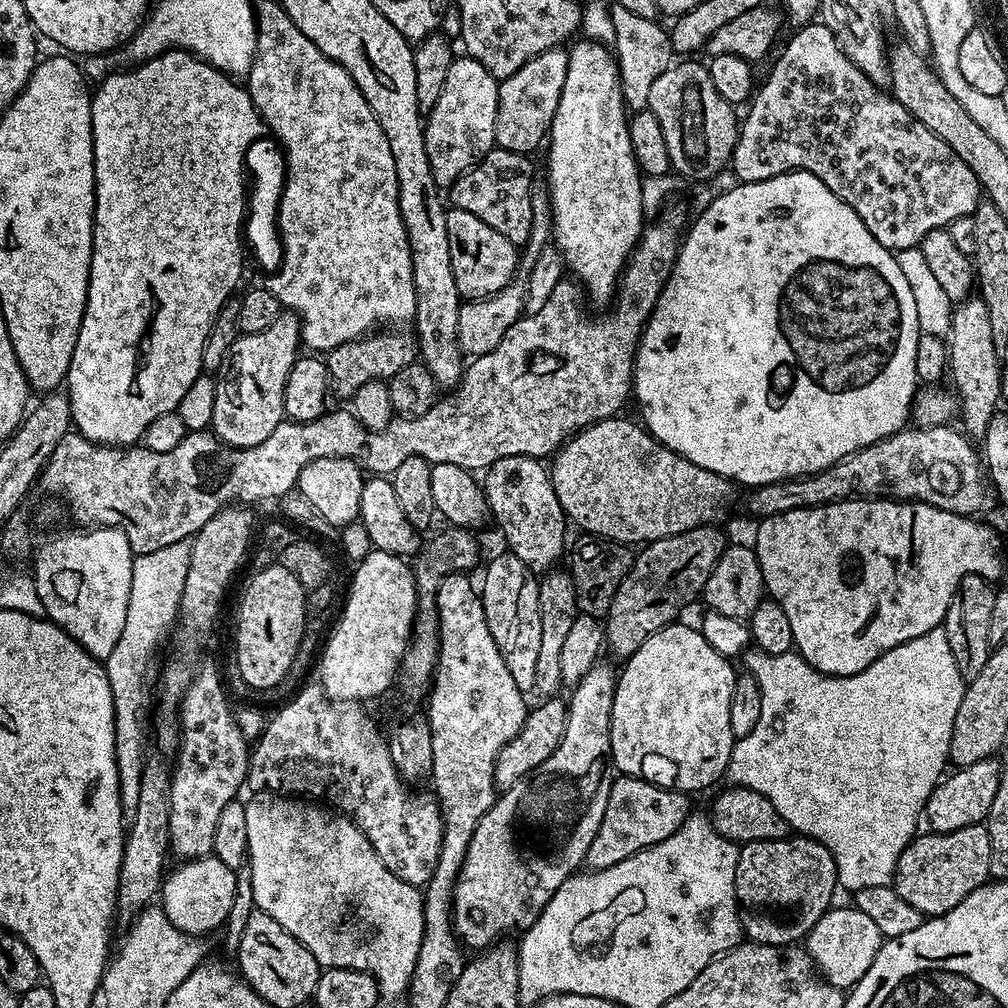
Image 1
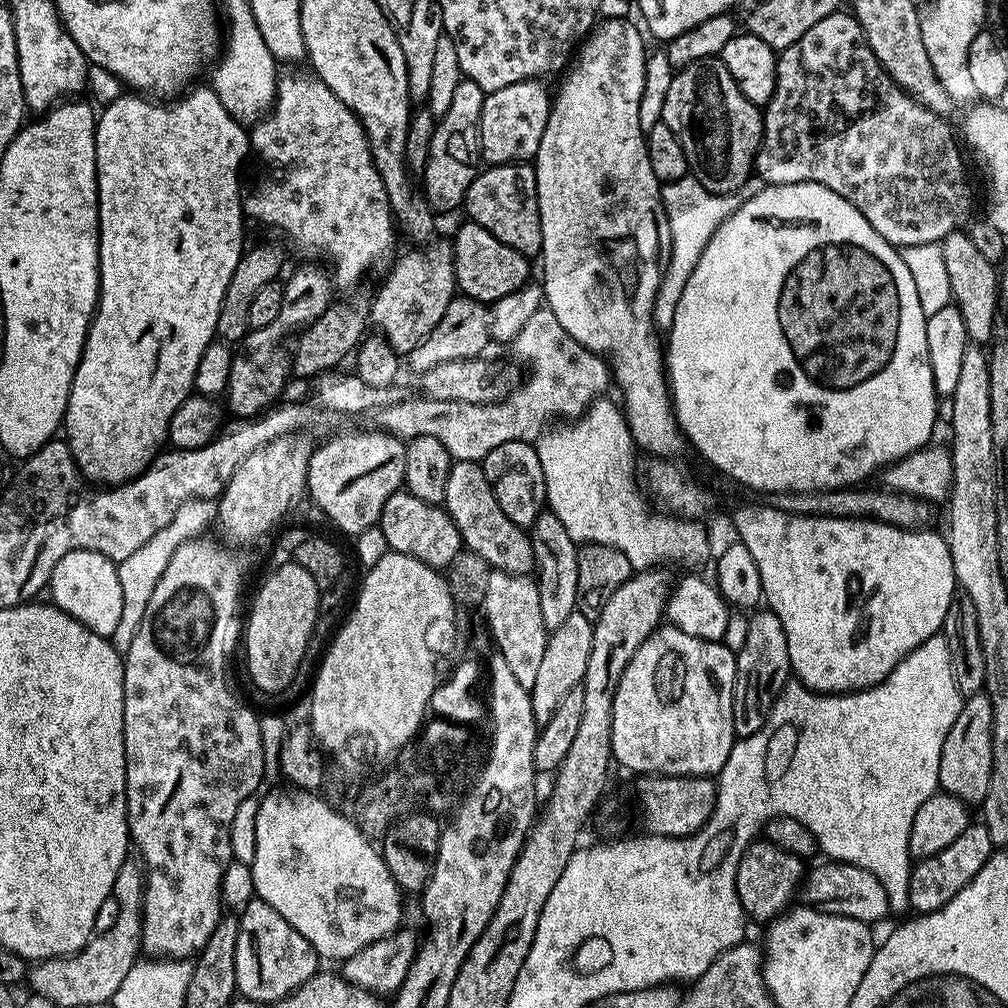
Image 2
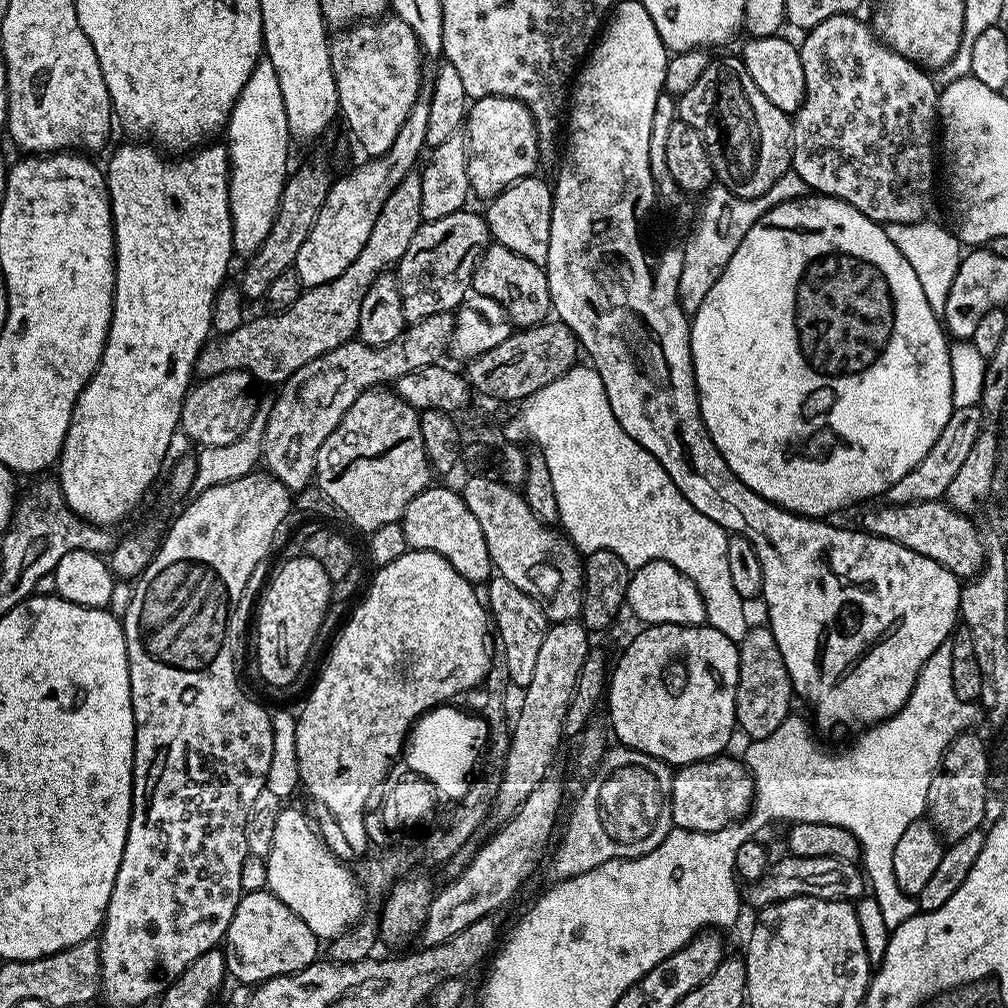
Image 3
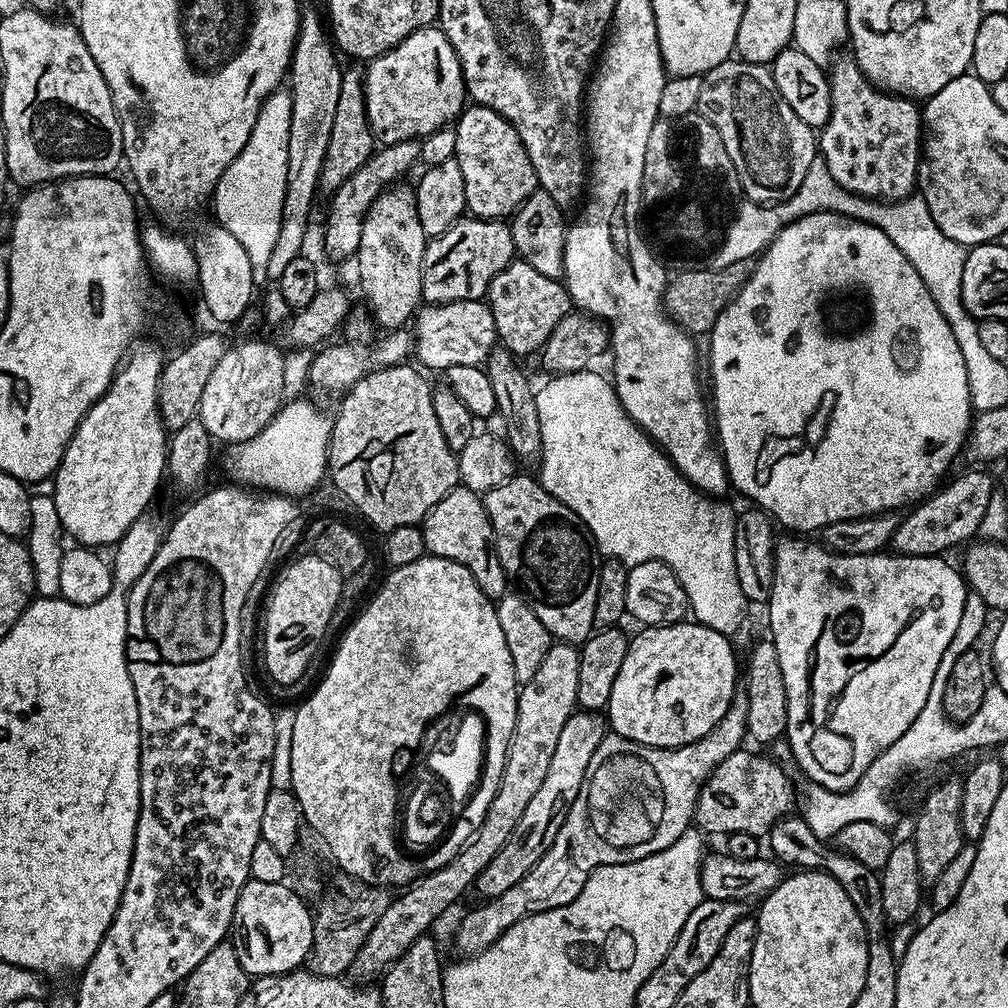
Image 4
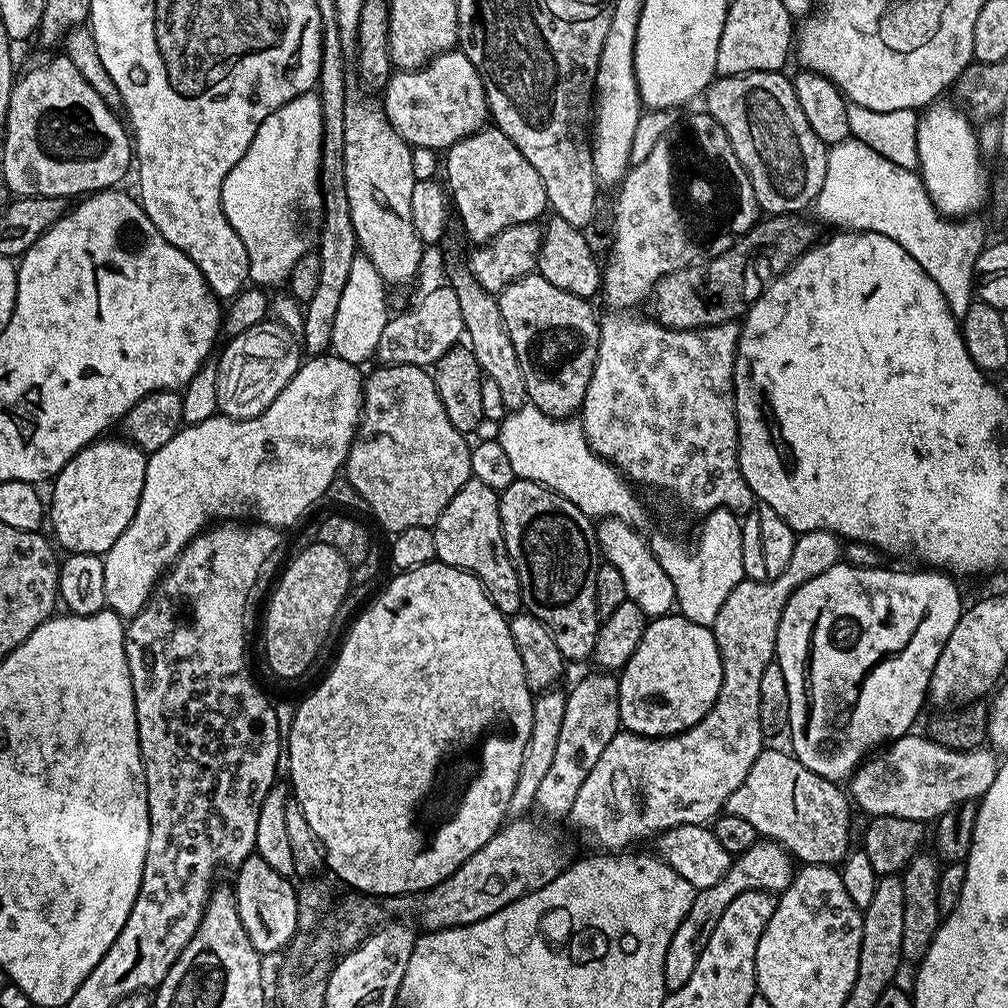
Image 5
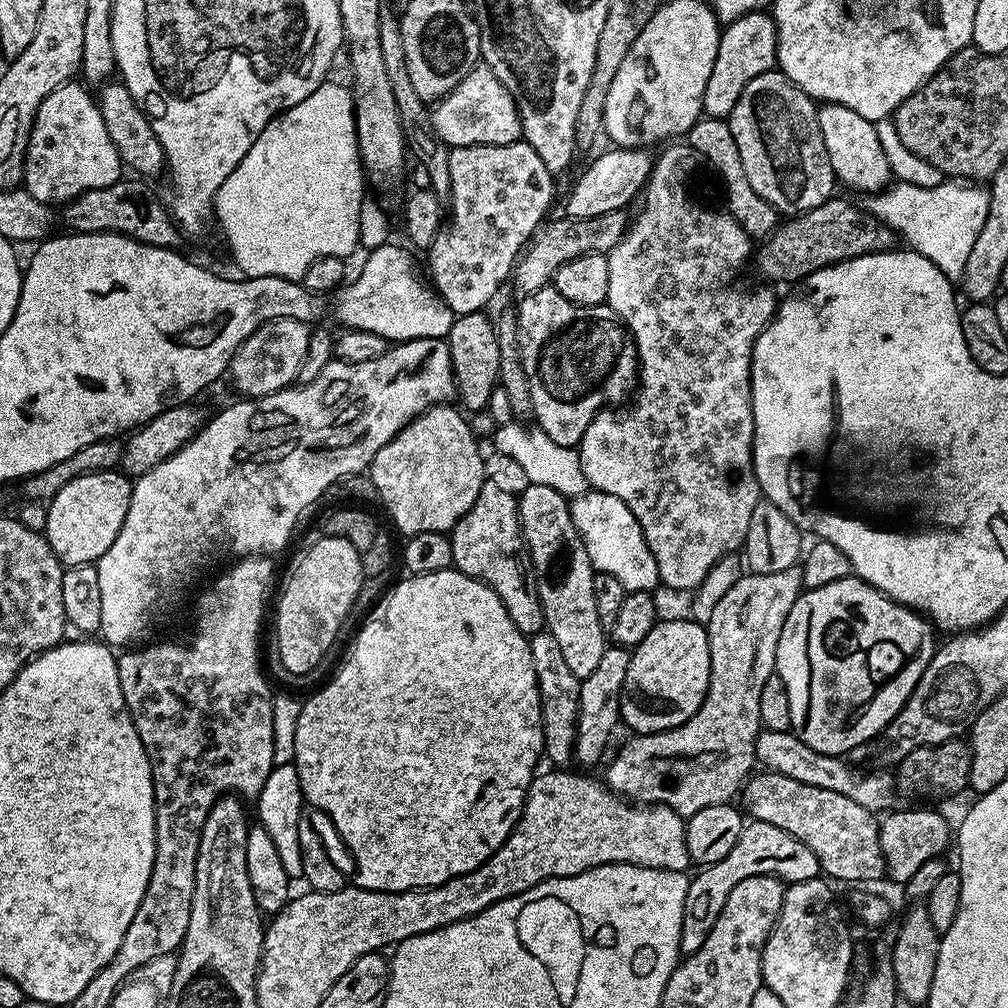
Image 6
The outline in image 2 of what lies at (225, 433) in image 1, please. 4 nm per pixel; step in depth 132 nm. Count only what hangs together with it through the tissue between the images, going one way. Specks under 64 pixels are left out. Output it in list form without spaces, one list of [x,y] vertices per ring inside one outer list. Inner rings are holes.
[[[304,262],[301,268],[292,272],[289,280],[283,281],[284,297],[282,298],[282,310],[278,318],[270,322],[265,328],[254,328],[249,331],[239,345],[238,351],[232,357],[232,369],[228,379],[226,399],[232,407],[232,416],[236,418],[251,418],[260,415],[261,412],[273,407],[281,399],[284,387],[290,377],[290,352],[280,343],[284,336],[291,337],[308,327],[334,303],[334,281],[327,271],[319,268],[319,263]]]

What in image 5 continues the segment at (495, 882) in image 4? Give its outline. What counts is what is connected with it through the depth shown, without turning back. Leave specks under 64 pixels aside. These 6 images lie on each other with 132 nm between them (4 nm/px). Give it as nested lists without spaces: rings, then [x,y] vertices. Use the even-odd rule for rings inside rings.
[[[592,670],[589,676],[584,676],[572,689],[566,692],[566,715],[562,717],[562,731],[558,734],[558,746],[554,750],[554,763],[550,766],[542,786],[538,786],[535,807],[541,808],[552,820],[560,820],[569,815],[574,806],[574,798],[578,798],[578,790],[582,790],[582,782],[594,770],[594,762],[598,762],[602,750],[610,746],[610,738],[621,731],[620,723],[620,681],[611,672]]]

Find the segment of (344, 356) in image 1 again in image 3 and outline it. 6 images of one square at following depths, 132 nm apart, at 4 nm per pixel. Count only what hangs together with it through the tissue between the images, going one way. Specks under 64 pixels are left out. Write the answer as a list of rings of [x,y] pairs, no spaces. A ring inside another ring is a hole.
[[[461,210],[454,214],[446,214],[446,218],[438,218],[421,224],[418,234],[406,246],[406,254],[398,265],[398,283],[404,319],[408,322],[423,320],[435,312],[452,312],[464,303],[472,287],[472,275],[484,249],[490,243],[488,222],[483,215],[476,212]]]

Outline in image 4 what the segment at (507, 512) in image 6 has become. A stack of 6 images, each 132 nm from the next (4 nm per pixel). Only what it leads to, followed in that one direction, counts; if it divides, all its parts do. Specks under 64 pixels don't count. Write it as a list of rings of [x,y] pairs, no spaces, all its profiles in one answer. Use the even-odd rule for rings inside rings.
[[[458,486],[442,498],[424,515],[424,546],[431,555],[447,558],[466,566],[478,582],[478,590],[495,602],[509,591],[510,577],[505,572],[502,562],[496,553],[496,541],[492,538],[492,523],[486,514],[486,506],[481,493],[463,486]]]

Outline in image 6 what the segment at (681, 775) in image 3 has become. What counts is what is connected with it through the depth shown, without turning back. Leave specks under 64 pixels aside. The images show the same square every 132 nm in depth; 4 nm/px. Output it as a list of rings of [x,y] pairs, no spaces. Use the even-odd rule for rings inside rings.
[[[758,772],[742,788],[743,807],[746,812],[748,807],[747,815],[752,820],[770,822],[770,826],[786,830],[786,834],[798,838],[798,842],[806,842],[806,846],[814,850],[814,858],[818,858],[821,873],[833,881],[885,879],[877,813],[866,810],[866,806],[858,806],[858,802],[846,798],[846,794],[806,786],[786,774]]]

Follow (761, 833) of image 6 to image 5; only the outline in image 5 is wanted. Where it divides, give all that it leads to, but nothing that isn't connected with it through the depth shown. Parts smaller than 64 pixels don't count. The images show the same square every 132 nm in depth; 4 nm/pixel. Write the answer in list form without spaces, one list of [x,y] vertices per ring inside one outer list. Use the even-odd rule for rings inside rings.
[[[760,838],[733,859],[730,870],[722,879],[714,882],[714,886],[697,891],[686,918],[682,918],[678,930],[674,930],[674,938],[670,938],[670,950],[666,950],[664,987],[668,992],[686,986],[690,974],[694,974],[694,966],[698,966],[698,958],[710,934],[714,934],[714,926],[718,926],[718,918],[722,918],[722,913],[726,911],[726,906],[730,906],[730,902],[734,902],[734,898],[738,898],[738,894],[746,890],[762,890],[773,894],[785,892],[794,875],[792,864],[794,865],[793,857],[781,844]]]

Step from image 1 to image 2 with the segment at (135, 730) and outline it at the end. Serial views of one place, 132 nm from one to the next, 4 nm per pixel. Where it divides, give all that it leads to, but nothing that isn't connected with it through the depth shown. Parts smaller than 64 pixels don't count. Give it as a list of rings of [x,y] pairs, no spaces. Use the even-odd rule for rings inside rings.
[[[209,498],[207,500],[190,499],[178,506],[178,514],[170,518],[167,526],[162,526],[146,546],[141,546],[130,558],[119,561],[116,565],[118,570],[118,582],[122,582],[122,619],[118,621],[118,630],[110,638],[120,653],[128,651],[130,642],[134,642],[134,634],[142,622],[142,614],[146,614],[146,606],[150,606],[150,594],[154,594],[154,586],[158,586],[158,578],[170,566],[170,558],[174,558],[174,552],[180,544],[187,540],[194,540],[209,531],[208,523],[211,525],[216,518],[217,501]]]

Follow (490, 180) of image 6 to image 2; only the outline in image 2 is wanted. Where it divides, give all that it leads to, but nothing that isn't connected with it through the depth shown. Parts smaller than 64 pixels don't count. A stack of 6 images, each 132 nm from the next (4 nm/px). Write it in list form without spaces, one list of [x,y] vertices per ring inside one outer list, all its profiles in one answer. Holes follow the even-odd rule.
[[[539,79],[523,80],[514,86],[502,86],[487,93],[480,111],[478,156],[485,165],[518,164],[531,161],[538,154],[538,142],[552,113],[553,97]]]

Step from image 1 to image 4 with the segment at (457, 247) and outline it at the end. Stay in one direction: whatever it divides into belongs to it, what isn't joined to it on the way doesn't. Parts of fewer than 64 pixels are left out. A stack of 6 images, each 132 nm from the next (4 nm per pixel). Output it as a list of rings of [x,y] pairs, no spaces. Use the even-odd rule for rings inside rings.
[[[519,258],[513,259],[496,275],[494,282],[490,282],[486,303],[494,314],[499,343],[517,358],[523,358],[528,348],[543,348],[554,326],[558,326],[570,311],[568,290],[563,283],[559,279],[546,278],[546,274],[538,274],[534,266]]]

